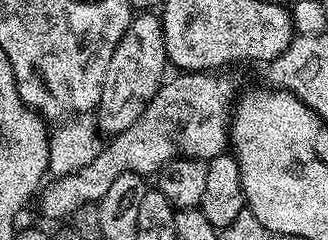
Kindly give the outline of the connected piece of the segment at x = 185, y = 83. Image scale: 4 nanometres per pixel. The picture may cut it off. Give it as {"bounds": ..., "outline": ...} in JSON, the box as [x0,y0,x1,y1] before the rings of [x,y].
{"bounds":[39,71,235,221],"outline":[[[184,71],[176,74],[178,77],[170,76],[158,89],[158,93],[151,99],[149,106],[139,115],[135,123],[131,127],[127,127],[122,133],[114,134],[108,138],[107,144],[101,148],[99,155],[95,155],[95,159],[91,159],[91,163],[87,163],[87,167],[83,167],[78,173],[68,173],[65,177],[59,177],[50,180],[48,184],[40,190],[39,201],[41,197],[41,213],[45,217],[50,217],[51,220],[57,221],[60,217],[65,219],[72,218],[75,211],[79,211],[79,207],[84,205],[96,205],[98,201],[103,199],[103,195],[107,195],[107,190],[111,187],[111,183],[115,183],[115,179],[119,179],[119,175],[127,175],[128,173],[140,173],[142,175],[156,175],[160,173],[164,165],[168,165],[170,161],[174,160],[178,155],[185,159],[196,159],[199,161],[209,162],[212,157],[219,156],[220,153],[226,152],[230,148],[231,138],[229,136],[229,127],[231,124],[231,110],[235,104],[235,94],[233,95],[233,85],[227,78],[221,77],[225,75],[218,75],[213,71],[206,71],[204,73],[186,73]]]}

